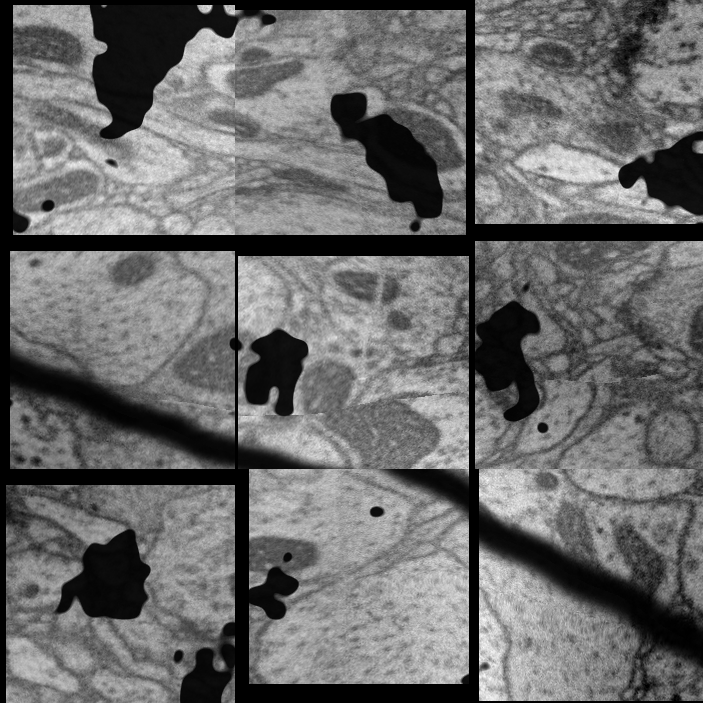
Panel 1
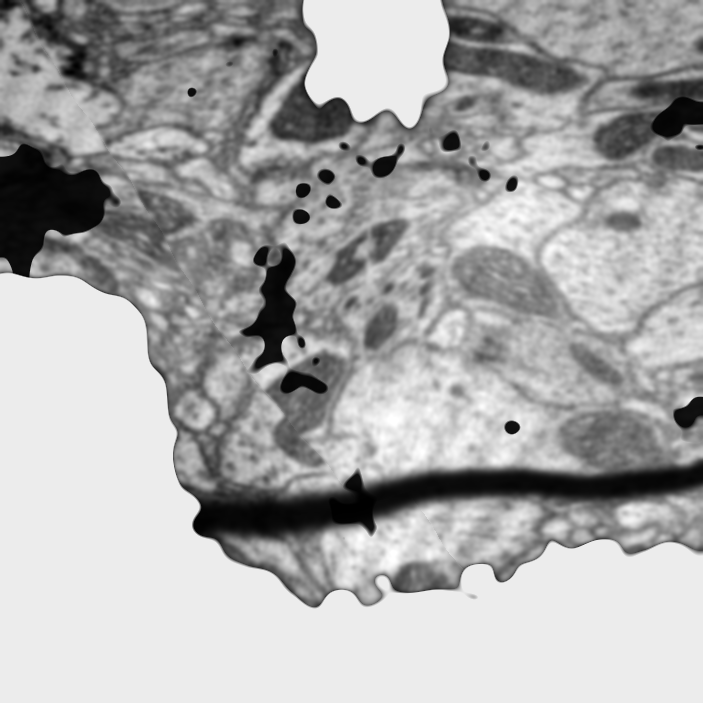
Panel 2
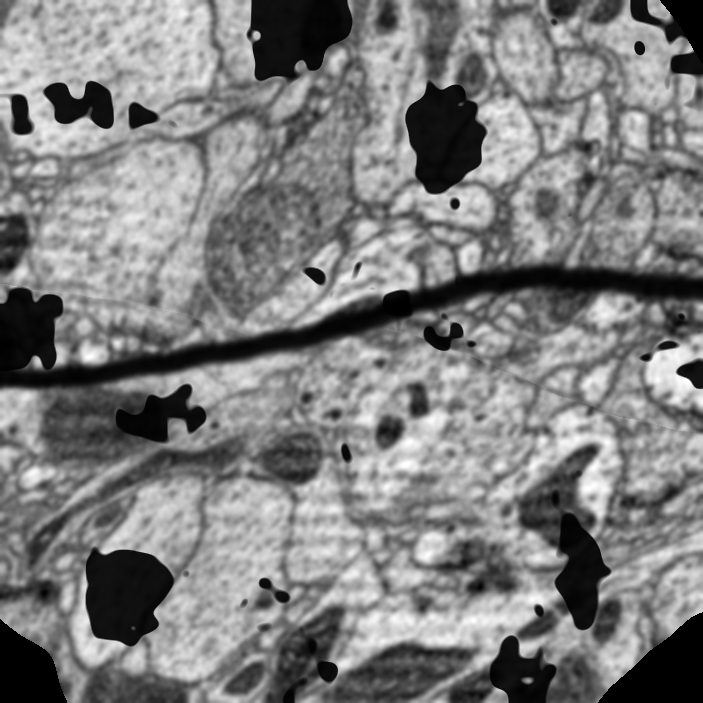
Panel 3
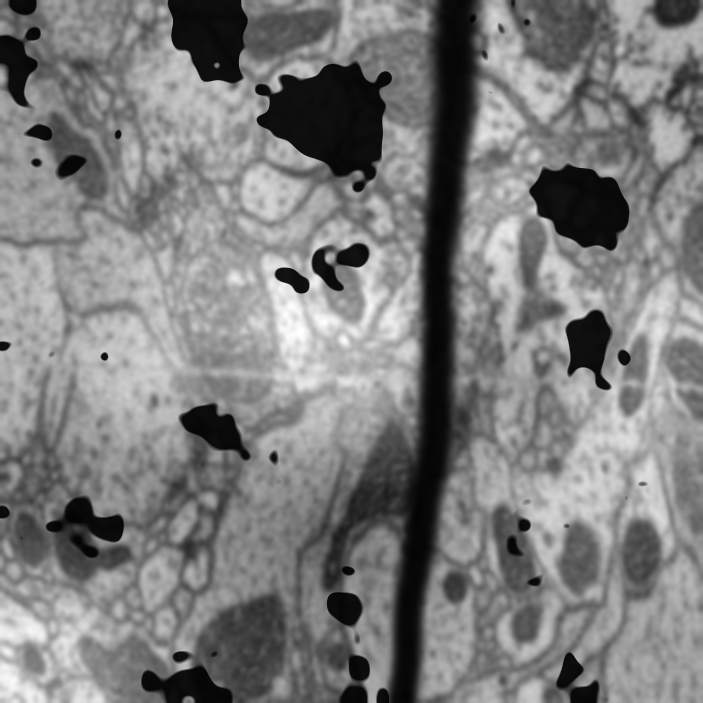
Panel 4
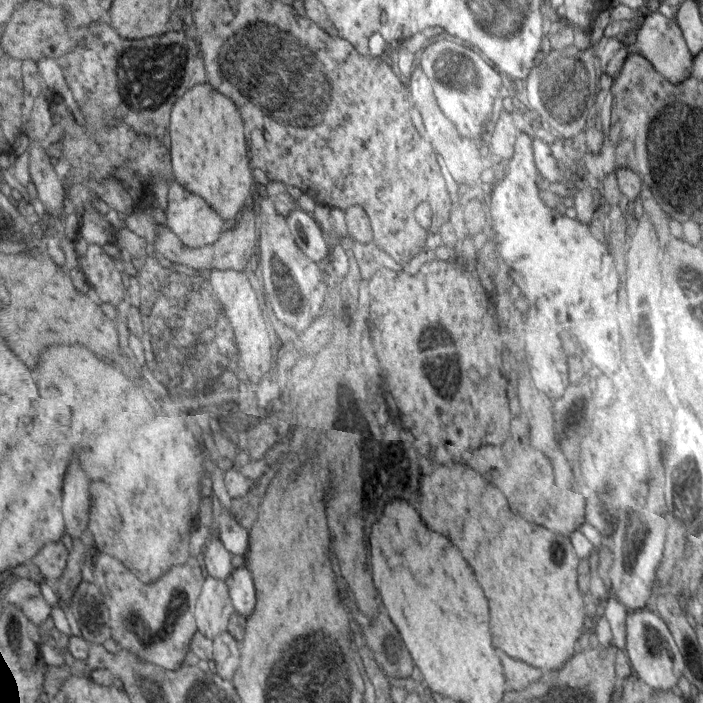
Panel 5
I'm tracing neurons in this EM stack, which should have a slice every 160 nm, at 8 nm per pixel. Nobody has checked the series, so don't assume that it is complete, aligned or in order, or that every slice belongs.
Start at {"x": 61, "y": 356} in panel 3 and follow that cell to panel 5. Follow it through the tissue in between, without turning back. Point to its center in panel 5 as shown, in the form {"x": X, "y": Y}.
{"x": 214, "y": 612}

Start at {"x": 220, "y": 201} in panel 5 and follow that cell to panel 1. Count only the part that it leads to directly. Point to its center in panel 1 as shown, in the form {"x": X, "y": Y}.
{"x": 610, "y": 463}

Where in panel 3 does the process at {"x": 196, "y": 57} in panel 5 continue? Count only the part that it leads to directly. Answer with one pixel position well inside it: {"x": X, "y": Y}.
{"x": 559, "y": 124}

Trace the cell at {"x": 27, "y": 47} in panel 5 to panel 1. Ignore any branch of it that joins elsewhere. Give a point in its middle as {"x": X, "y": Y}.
{"x": 673, "y": 439}

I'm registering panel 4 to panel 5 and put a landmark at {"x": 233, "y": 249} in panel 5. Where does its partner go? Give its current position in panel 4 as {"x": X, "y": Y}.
{"x": 285, "y": 231}

